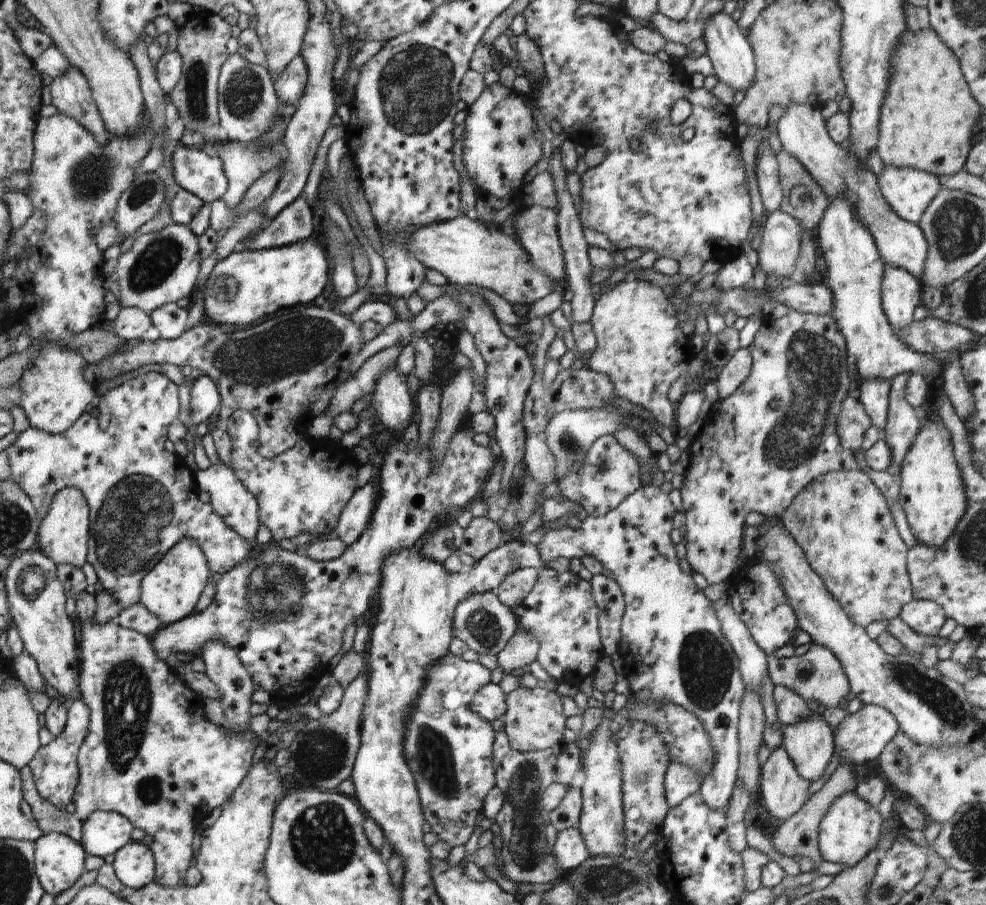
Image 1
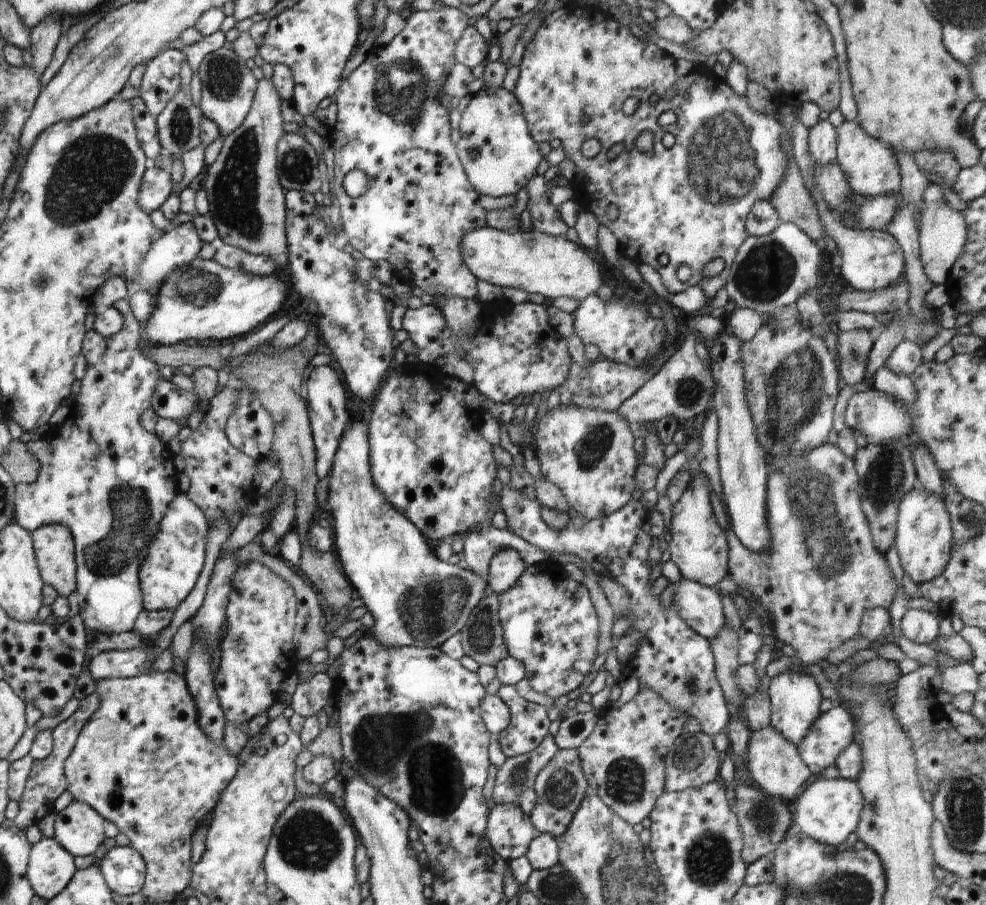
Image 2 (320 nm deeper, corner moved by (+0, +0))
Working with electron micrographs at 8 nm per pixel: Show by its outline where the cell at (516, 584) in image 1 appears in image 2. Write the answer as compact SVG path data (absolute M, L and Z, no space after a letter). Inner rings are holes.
M513 548L496 551L490 559L489 577L486 580L489 591L493 590L497 595L506 592L517 583L525 568L525 562L520 553Z

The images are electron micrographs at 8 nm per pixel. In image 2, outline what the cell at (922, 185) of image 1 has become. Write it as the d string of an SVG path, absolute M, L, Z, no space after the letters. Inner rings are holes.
M846 119L841 126L835 128L835 131L837 136L837 163L843 170L843 175L846 177L846 182L852 192L867 197L900 192L899 164L889 145L870 136L856 120Z

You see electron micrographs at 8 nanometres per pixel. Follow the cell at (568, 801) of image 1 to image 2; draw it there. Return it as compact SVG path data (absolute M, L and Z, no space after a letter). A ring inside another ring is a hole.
M558 749L552 760L536 775L533 789L537 796L536 806L529 814L533 827L538 834L548 833L560 840L566 832L575 810L590 792L577 749Z

